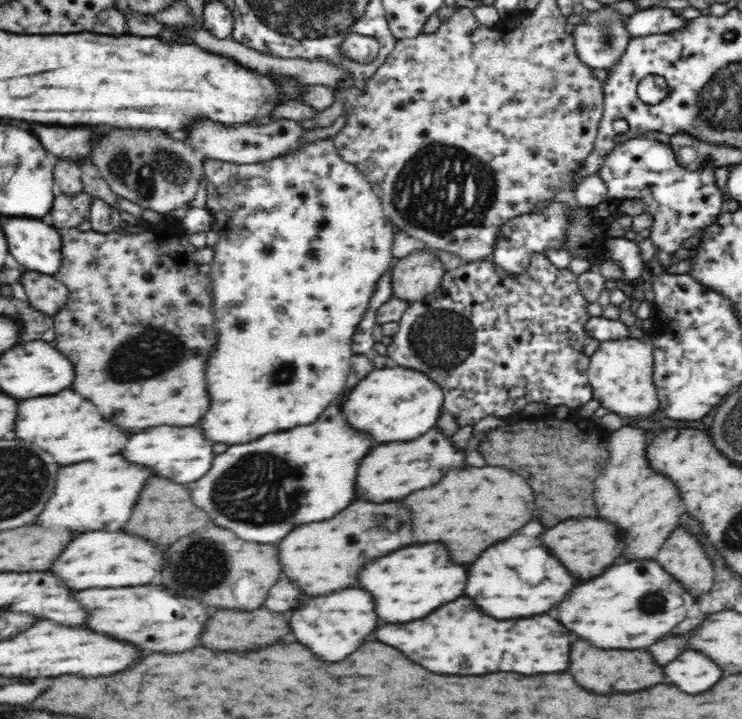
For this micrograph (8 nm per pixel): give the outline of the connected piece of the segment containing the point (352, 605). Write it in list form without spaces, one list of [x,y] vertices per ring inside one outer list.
[[[348,588],[326,598],[312,598],[302,610],[294,612],[290,620],[298,642],[306,644],[312,652],[330,662],[344,660],[348,652],[356,652],[356,648],[360,648],[360,644],[372,636],[372,628],[378,624],[376,612],[372,612],[372,600],[368,600],[368,592],[358,588]]]

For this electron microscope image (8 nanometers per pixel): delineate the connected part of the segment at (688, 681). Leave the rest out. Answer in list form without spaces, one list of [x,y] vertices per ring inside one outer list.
[[[684,652],[678,660],[666,666],[666,676],[684,692],[700,694],[708,692],[708,688],[720,680],[722,672],[712,664],[712,660],[708,660],[708,656],[700,656],[700,652]]]

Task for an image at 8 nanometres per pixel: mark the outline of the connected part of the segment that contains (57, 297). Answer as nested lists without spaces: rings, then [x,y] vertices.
[[[26,272],[20,278],[27,300],[40,312],[54,316],[64,306],[68,298],[68,287],[53,275],[40,272]]]

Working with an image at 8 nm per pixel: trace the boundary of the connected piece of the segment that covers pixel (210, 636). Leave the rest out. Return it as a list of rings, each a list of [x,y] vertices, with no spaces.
[[[260,608],[254,612],[238,612],[238,610],[218,610],[206,626],[202,636],[202,644],[210,650],[240,650],[244,648],[268,648],[268,644],[276,644],[276,640],[284,640],[288,636],[288,620],[282,614],[274,614],[268,608]]]

